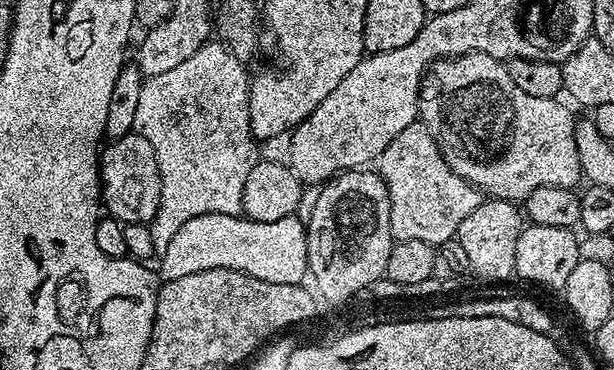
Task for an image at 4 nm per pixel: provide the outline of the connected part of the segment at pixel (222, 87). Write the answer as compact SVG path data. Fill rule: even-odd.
M208 41L197 49L193 57L181 61L181 65L166 73L144 78L141 97L137 100L134 134L145 137L145 141L153 145L161 177L159 208L149 224L156 252L166 252L177 229L181 229L181 225L185 225L185 221L191 217L205 213L239 215L242 212L245 177L249 177L257 162L257 140L251 132L249 121L249 74L246 69L245 63L235 57L223 43Z

